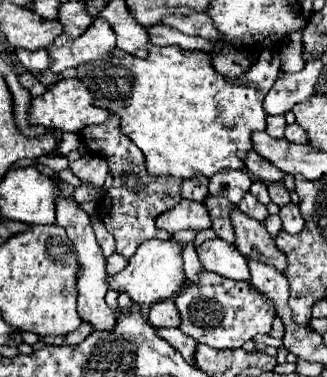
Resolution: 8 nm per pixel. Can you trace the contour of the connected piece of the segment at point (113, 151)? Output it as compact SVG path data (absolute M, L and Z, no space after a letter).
M110 114L108 120L98 126L82 128L80 134L92 154L104 156L108 160L108 170L116 182L108 190L108 194L100 206L100 218L116 240L116 252L122 254L124 258L130 258L136 252L136 248L150 238L170 240L168 232L156 228L156 216L160 216L162 212L166 212L178 204L178 200L182 198L180 196L182 180L150 176L144 168L144 154L138 150L138 146L128 136L124 136L120 132L120 118L116 114Z

